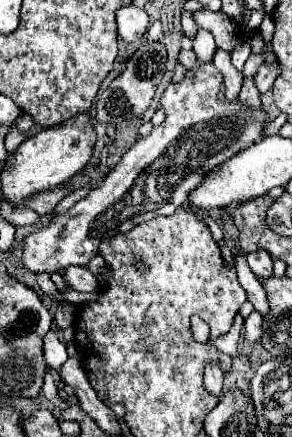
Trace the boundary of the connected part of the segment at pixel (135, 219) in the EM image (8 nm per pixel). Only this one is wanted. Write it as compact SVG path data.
M181 49L179 63L185 67L185 77L179 83L171 83L167 91L161 97L161 107L165 109L165 121L155 127L147 137L139 137L133 147L123 155L123 159L109 171L109 175L103 179L103 183L97 189L91 189L87 197L77 201L71 209L67 209L63 215L55 215L43 229L33 231L25 237L23 245L23 267L31 273L53 273L67 269L71 265L87 267L87 263L95 257L97 247L103 239L111 239L119 233L131 231L135 225L149 221L159 215L173 215L177 207L181 207L187 199L187 191L203 179L203 171L211 171L211 167L217 167L223 163L223 159L229 159L231 155L237 155L239 151L251 147L257 139L263 137L267 121L271 121L265 107L251 109L243 105L239 99L219 99L219 91L223 85L221 73L215 69L213 63L199 63L193 51Z

